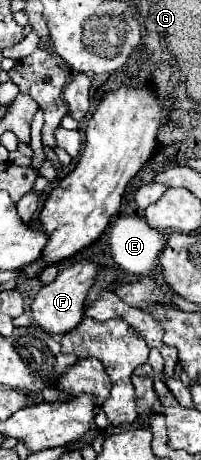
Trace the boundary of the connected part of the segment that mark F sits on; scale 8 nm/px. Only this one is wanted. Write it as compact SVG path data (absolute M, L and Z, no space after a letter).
M78 261L66 269L62 269L58 273L58 277L44 285L36 299L32 301L32 319L50 335L62 335L72 331L82 319L84 319L84 301L86 301L86 293L94 283L96 277L96 263L92 261Z

